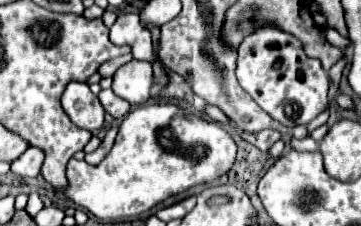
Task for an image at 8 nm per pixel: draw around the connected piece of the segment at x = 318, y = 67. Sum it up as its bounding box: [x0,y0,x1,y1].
[236,24,328,126]

